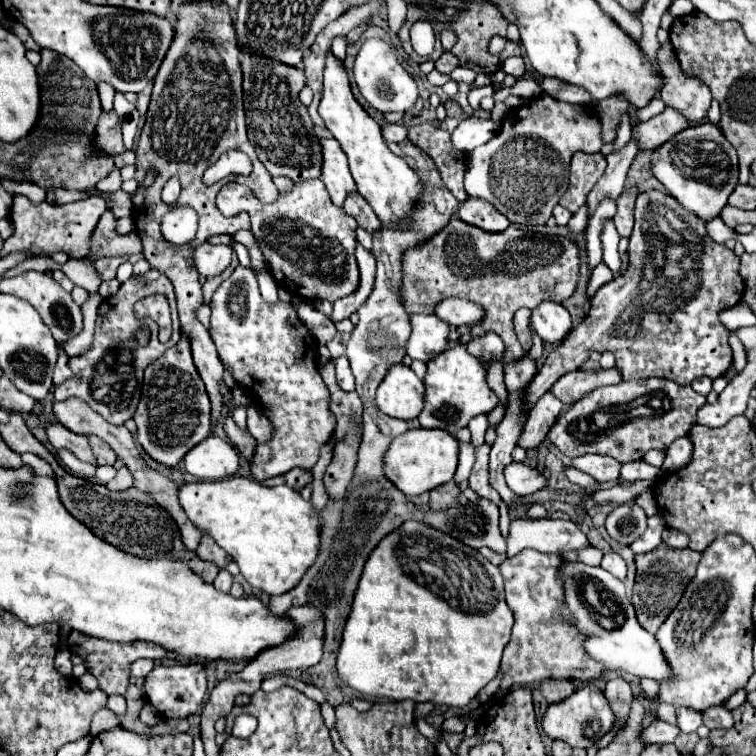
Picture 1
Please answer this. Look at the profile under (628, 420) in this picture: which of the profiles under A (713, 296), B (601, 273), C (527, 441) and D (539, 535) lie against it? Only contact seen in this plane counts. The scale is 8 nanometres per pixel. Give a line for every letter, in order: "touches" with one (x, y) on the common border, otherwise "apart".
A: touches (657, 376)
B: apart
C: touches (551, 426)
D: apart

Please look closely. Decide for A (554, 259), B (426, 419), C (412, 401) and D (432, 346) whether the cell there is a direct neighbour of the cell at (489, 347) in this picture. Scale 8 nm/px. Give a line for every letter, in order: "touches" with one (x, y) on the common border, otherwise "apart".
A: touches (499, 337)
B: touches (472, 354)
C: apart
D: apart

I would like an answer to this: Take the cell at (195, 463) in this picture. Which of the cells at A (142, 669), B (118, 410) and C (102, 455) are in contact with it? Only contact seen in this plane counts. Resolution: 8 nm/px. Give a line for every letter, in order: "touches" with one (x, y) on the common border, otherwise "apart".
A: apart
B: apart
C: apart

